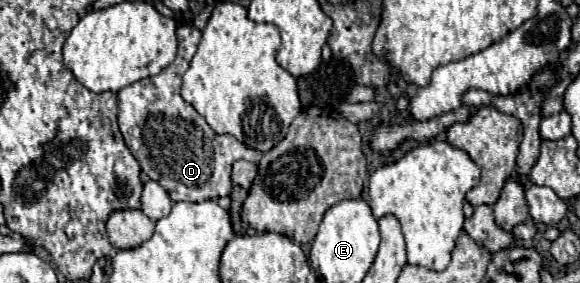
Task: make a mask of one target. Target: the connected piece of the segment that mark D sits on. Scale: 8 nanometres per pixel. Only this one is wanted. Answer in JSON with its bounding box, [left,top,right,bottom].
[118,23,262,203]

